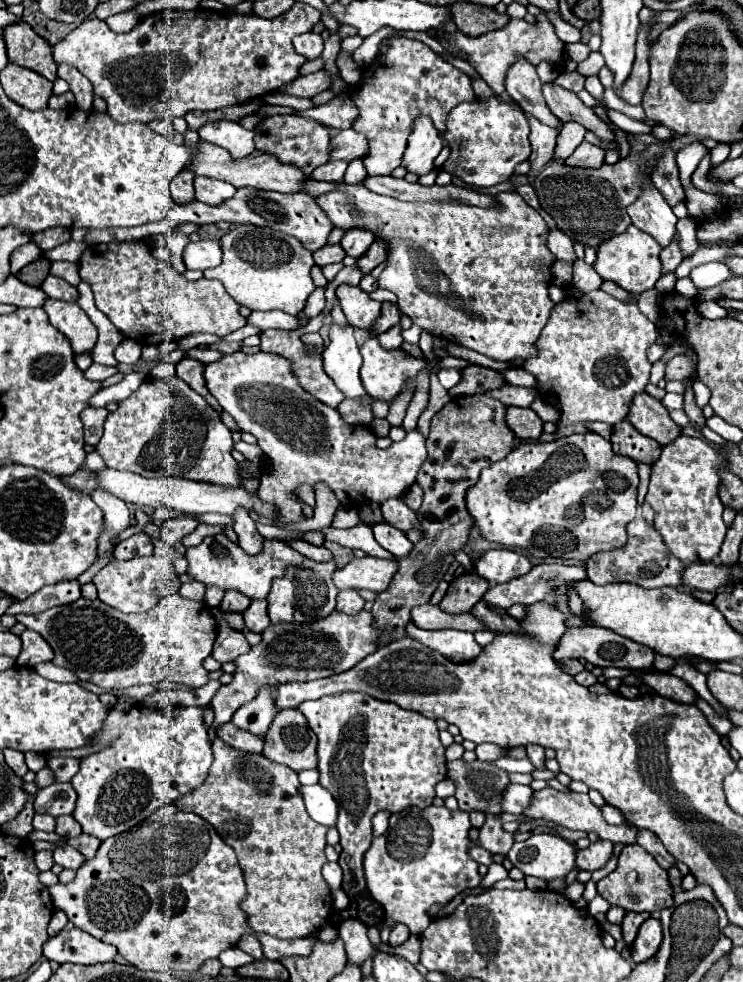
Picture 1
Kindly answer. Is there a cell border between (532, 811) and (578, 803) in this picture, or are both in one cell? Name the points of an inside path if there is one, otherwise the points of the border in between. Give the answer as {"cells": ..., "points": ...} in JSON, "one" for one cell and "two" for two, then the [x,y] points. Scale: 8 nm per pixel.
{"cells":"one","points":[[555,802]]}

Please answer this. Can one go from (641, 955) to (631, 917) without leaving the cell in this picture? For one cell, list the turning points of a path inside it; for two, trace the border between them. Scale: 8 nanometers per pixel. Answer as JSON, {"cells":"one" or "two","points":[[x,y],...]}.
{"cells":"two","points":[[631,951],[634,945],[634,940],[638,935],[640,926],[646,920],[648,920],[648,918],[651,918]]}

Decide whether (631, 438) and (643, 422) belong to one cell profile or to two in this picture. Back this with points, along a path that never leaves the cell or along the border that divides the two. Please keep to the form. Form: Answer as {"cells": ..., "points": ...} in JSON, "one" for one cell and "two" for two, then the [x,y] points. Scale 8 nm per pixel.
{"cells":"two","points":[[627,419],[640,434],[653,438],[662,446]]}

